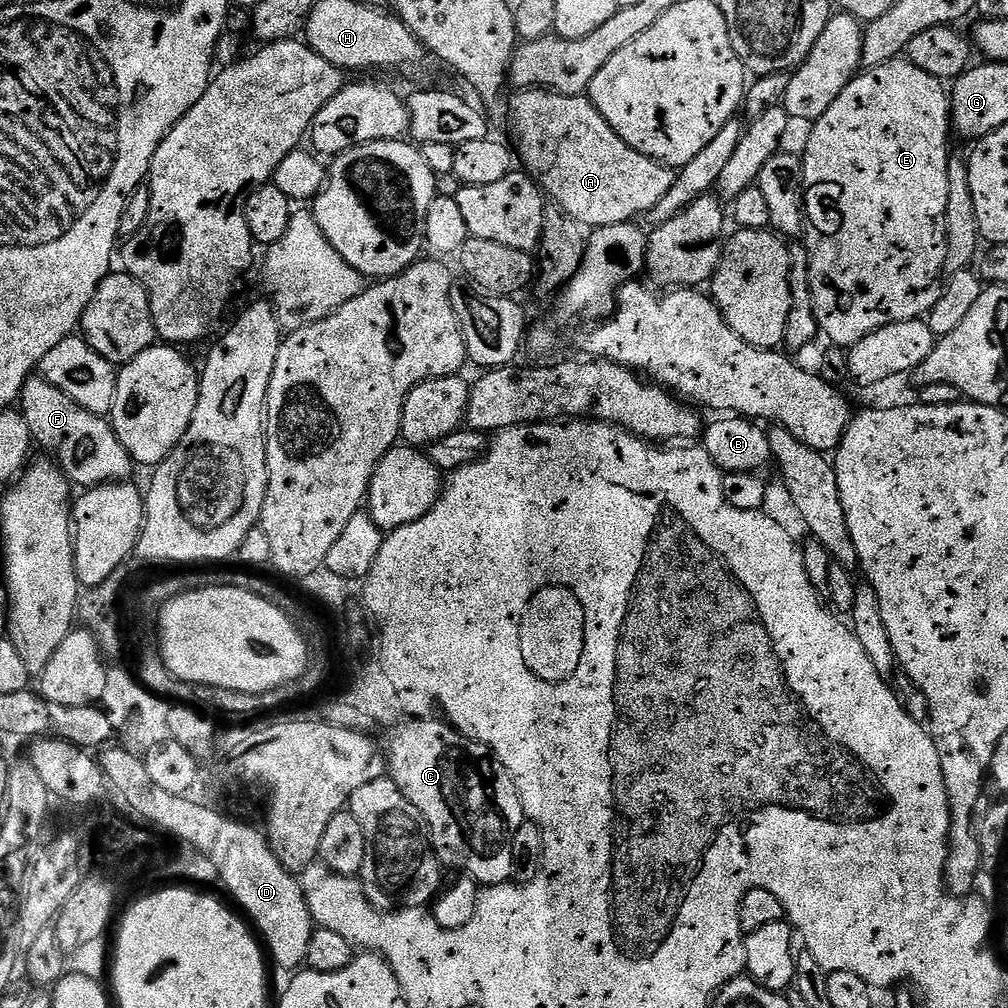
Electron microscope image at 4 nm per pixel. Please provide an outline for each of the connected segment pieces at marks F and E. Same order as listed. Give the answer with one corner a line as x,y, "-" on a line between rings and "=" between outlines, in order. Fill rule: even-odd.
34,374
24,384
18,401
18,411
30,425
30,434
37,445
45,448
47,455
59,464
73,485
87,490
97,484
124,482
134,469
132,455
118,442
116,432
105,417
86,410
70,394
58,390
39,374
=
897,58
877,68
869,68
852,77
851,82
834,98
834,106
826,110
811,125
808,145
802,151
804,161
804,215
806,217
808,245
808,273
814,302
814,314
821,333
832,339
831,343
847,350
866,334
894,322
906,322
927,317
938,302
942,291
942,273
946,266
948,226
946,224
946,198
948,197
948,132
950,136
950,96
945,85
935,80
926,70
909,64
907,59

